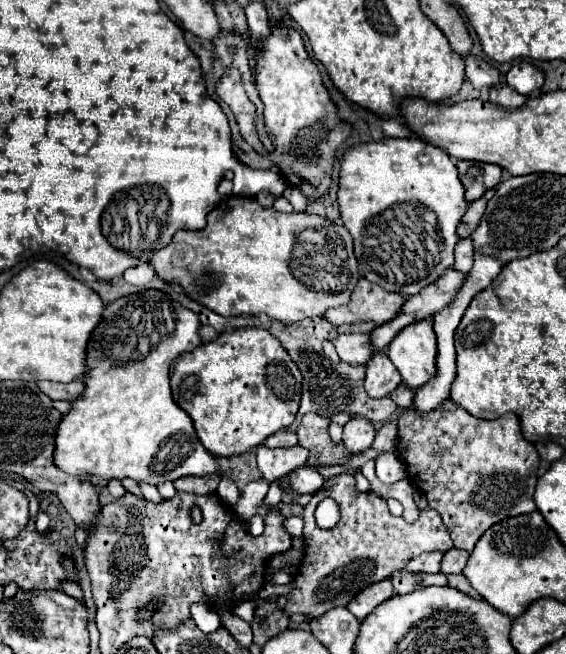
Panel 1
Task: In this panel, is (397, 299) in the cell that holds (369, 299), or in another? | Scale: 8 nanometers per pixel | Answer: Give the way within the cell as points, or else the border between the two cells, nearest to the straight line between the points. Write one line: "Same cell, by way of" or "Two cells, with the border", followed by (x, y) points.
Same cell, by way of (371, 301)

